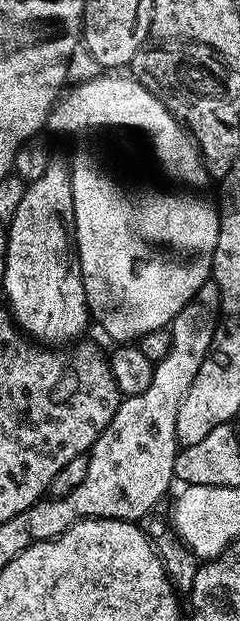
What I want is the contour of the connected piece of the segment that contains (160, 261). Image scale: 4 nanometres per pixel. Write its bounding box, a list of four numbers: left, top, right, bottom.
[46,74,219,342]

